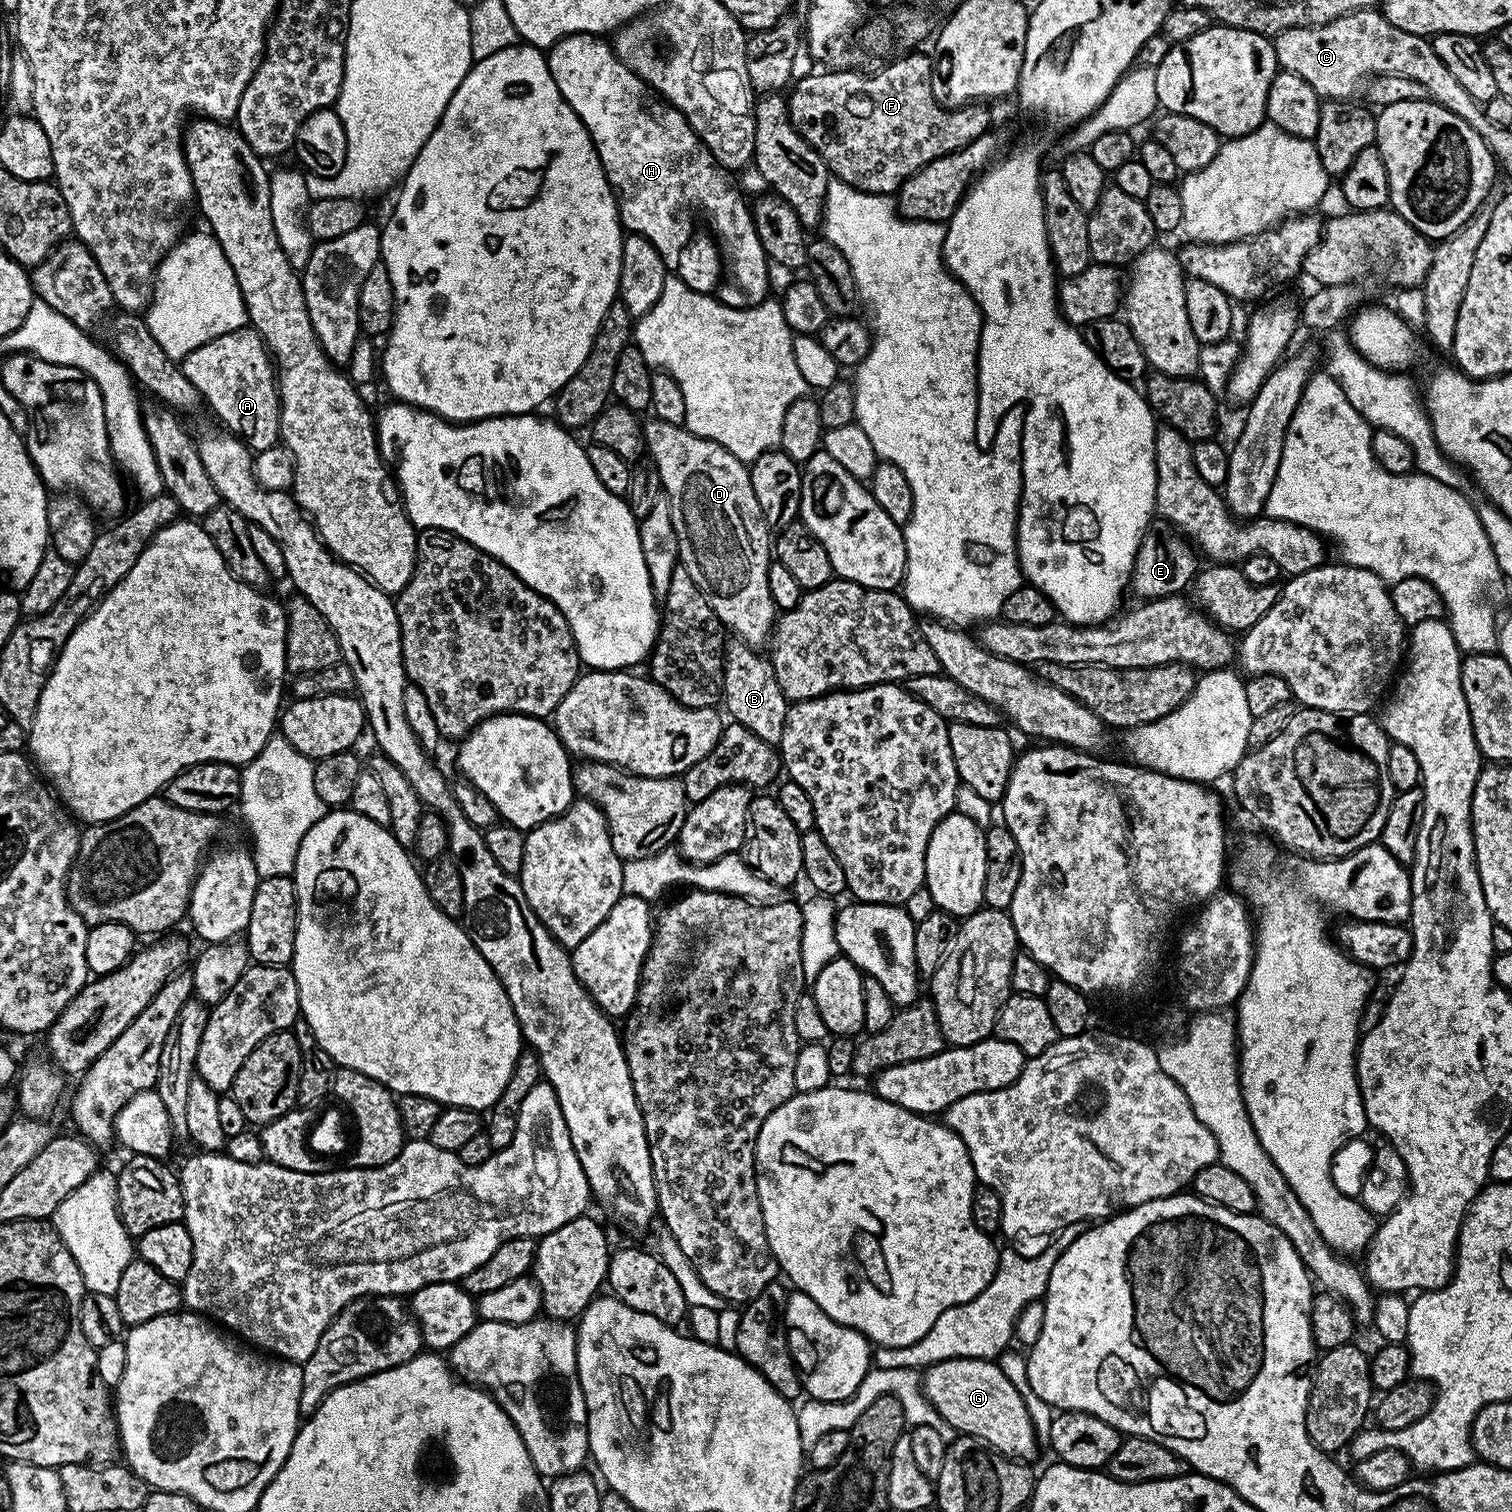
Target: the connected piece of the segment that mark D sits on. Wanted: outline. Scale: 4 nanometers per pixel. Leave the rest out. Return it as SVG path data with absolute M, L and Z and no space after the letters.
M649 418L643 421L643 425L644 447L670 506L680 564L690 574L694 586L702 590L714 614L729 633L734 632L732 634L751 646L767 645L778 619L776 603L770 598L768 577L768 568L774 563L774 540L764 520L762 506L758 506L758 498L754 498L749 465L734 458L734 454L718 442L696 436L679 424Z

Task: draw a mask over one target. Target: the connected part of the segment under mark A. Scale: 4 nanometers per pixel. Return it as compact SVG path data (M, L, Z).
M239 328L198 346L198 350L190 350L190 354L183 358L182 367L186 378L190 378L192 385L200 392L201 401L212 407L213 414L228 427L225 429L231 435L239 436L253 453L277 447L280 440L280 389L276 383L273 357L255 328Z

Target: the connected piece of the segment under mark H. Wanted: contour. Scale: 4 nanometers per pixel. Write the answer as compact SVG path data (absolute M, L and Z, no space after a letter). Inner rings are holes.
M579 32L573 36L564 36L562 39L557 40L551 48L547 49L546 55L548 57L548 65L550 66L550 74L562 94L562 98L566 98L566 102L574 110L574 114L578 114L578 118L586 126L586 130L594 142L596 153L602 162L602 170L612 184L612 190L616 194L621 227L633 235L646 237L658 252L662 254L669 271L676 272L676 269L680 270L678 272L679 279L683 280L684 284L690 286L695 292L713 295L717 300L730 305L732 308L753 308L766 300L770 294L770 262L755 231L753 213L749 203L746 204L745 200L747 201L747 199L743 191L737 186L733 173L729 169L722 167L721 164L716 163L715 158L712 156L712 151L700 141L700 135L692 129L688 119L679 110L673 108L671 104L650 94L650 89L644 83L644 80L631 72L616 57L616 52L613 50L611 43L599 35L590 32Z

